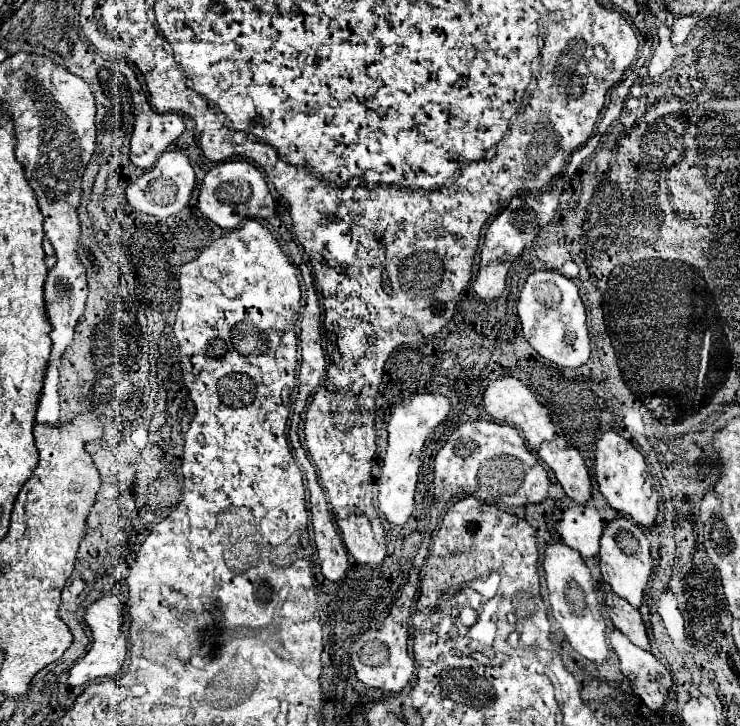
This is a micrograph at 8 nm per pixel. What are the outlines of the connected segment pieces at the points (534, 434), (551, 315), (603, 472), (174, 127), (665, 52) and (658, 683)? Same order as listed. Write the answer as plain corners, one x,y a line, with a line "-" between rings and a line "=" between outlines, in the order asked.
504,376
504,378
498,378
498,380
490,382
488,388
484,390
482,406
492,416
492,420
506,422
506,424
518,428
530,448
538,448
542,442
552,440
556,436
556,426
552,424
548,408
542,406
536,400
536,396
520,380
516,380
512,376
=
552,270
532,272
520,290
516,310
524,338
542,358
568,368
578,368
588,362
590,336
586,330
586,310
572,280
=
604,432
594,448
594,470
596,470
596,482
600,486
602,496
606,502
622,516
632,518
636,524
650,528
656,522
658,514
658,502
662,500
660,492
654,490
648,466
644,462
644,456
628,442
626,438
618,436
616,432
=
133,69
126,76
130,80
132,103
138,110
136,112
136,122
134,122
134,132
132,132
132,138
130,138
130,160
138,168
150,168
158,160
158,156
168,148
168,144
174,142
185,131
185,124
182,117
175,113
158,114
158,112
154,112
147,102
146,94
=
665,25
658,28
659,43
655,48
652,58
648,64
648,75
652,80
656,80
658,76
662,76
674,62
676,58
676,50
670,42
671,31
=
620,630
610,632
610,646
618,654
618,666
628,678
634,694
638,694
650,710
660,710
668,696
668,688
672,686
668,668
650,652
634,646

